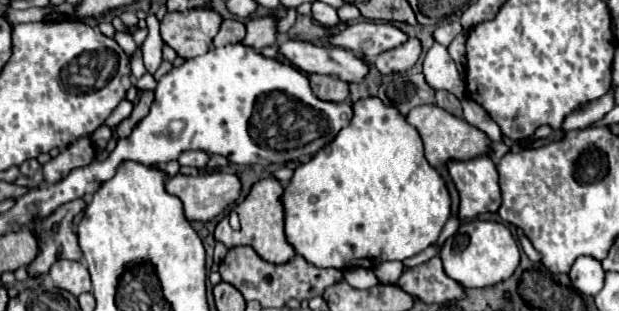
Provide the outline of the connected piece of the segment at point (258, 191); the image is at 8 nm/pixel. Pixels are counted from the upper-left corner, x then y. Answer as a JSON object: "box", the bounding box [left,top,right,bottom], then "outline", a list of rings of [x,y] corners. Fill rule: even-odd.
{"box":[215,177,295,263],"outline":[[[265,177],[257,181],[249,195],[235,205],[235,213],[239,215],[241,229],[235,231],[229,225],[229,219],[221,219],[215,227],[215,241],[223,243],[227,249],[239,247],[239,245],[249,245],[257,251],[257,255],[269,263],[287,263],[295,251],[285,243],[285,233],[283,233],[283,211],[281,211],[281,191],[283,187],[277,183],[275,177]]]}

